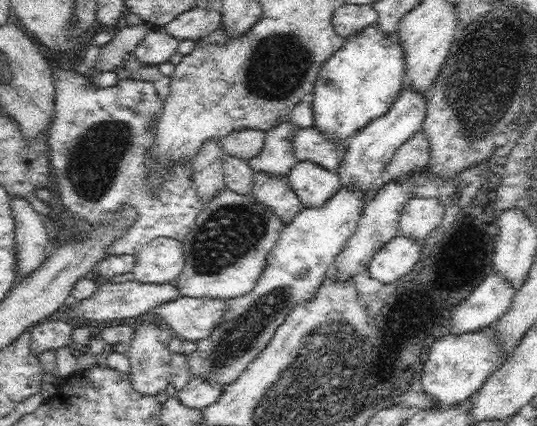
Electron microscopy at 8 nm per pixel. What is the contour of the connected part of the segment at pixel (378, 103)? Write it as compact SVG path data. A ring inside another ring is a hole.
M378 25L366 27L344 39L344 45L332 57L329 57L326 63L323 63L313 89L311 103L313 126L336 143L340 143L345 137L354 135L362 127L366 127L372 119L384 115L401 95L405 87L402 79L407 69L405 55L398 41L393 44L390 42L391 36L386 36Z

